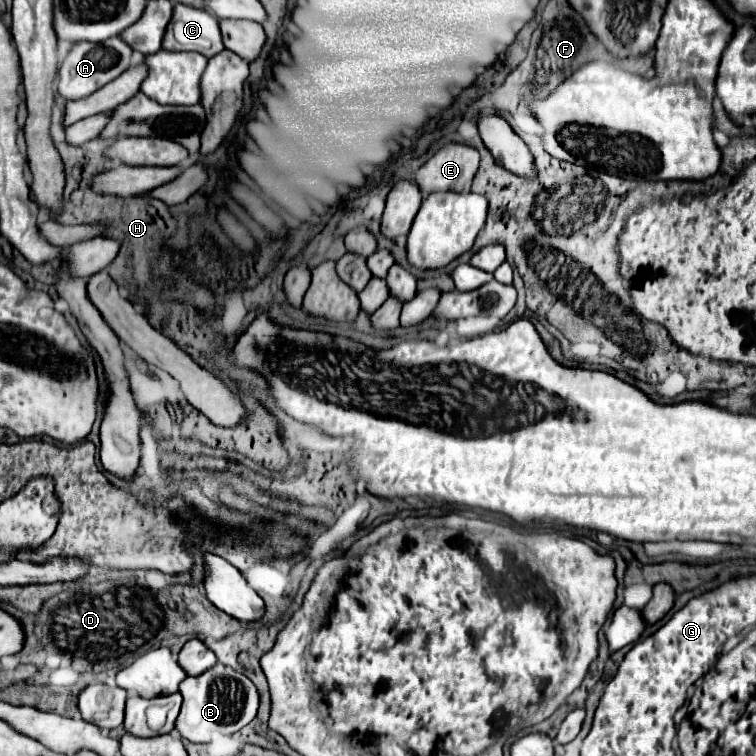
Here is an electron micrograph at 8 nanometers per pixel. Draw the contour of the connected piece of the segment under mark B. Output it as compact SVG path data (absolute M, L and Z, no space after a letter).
M216 663L198 677L186 677L180 683L180 693L184 701L176 719L176 731L192 743L208 743L218 735L232 735L246 727L258 711L258 691L254 683L222 663Z

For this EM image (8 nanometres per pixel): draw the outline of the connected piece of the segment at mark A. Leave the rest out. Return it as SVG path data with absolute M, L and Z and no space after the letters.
M110 37L102 43L90 41L74 43L58 69L58 93L64 99L82 99L86 95L92 95L94 91L98 91L100 87L122 75L130 67L130 57L132 49L120 37Z

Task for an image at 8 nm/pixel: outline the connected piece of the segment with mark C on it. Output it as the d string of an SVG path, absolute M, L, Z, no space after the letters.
M176 3L174 15L162 41L162 49L195 51L206 55L208 59L218 55L224 49L218 19L204 9L194 9L194 7Z

